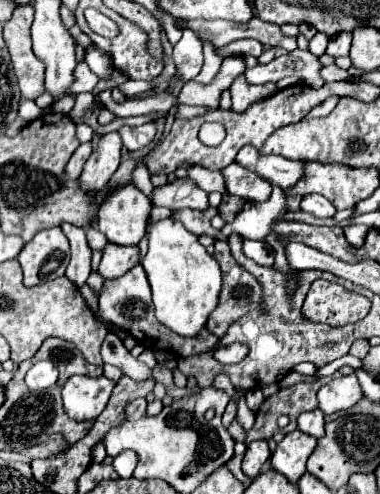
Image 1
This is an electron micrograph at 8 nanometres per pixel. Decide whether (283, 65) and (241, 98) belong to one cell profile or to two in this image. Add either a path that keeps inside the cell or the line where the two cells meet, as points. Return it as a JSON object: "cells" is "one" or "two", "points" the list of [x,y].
{"cells":"two","points":[[244,73],[246,80],[250,84],[260,85],[270,82],[276,83]]}

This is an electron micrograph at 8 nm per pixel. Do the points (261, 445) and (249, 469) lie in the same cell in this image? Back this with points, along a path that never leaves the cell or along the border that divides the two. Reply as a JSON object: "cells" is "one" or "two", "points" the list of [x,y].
{"cells":"one","points":[[254,457]]}

